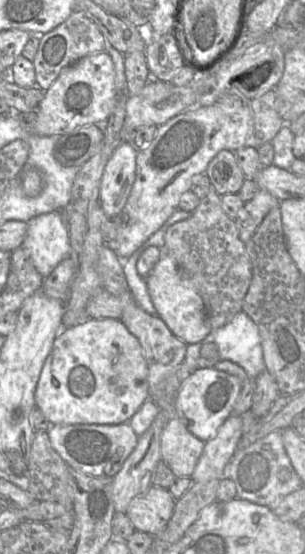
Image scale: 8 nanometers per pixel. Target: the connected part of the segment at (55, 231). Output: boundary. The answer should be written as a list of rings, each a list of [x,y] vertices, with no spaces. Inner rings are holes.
[[[55,211],[33,217],[27,223],[22,246],[29,251],[34,266],[45,278],[70,256],[67,220],[60,211]]]

